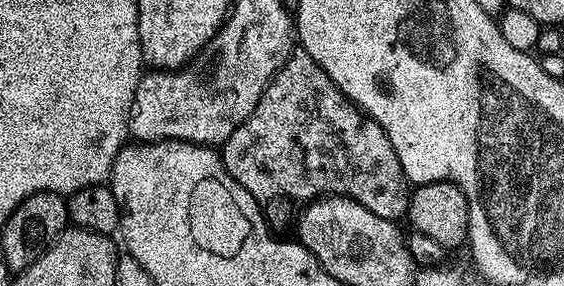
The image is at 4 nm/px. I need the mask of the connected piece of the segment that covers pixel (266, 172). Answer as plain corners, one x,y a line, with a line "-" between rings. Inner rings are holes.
294,49
289,59
279,68
279,72
267,84
259,104
231,132
229,139
220,147
221,163
226,174
231,177
259,204
261,214
270,227
285,226
296,219
303,204
322,196
353,198
363,204
375,216
401,220
409,212
411,183
387,140
387,132
379,128
372,118
361,113
357,106
346,98
345,93
333,83
331,76
307,56
303,49

